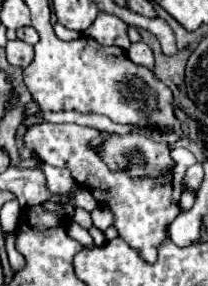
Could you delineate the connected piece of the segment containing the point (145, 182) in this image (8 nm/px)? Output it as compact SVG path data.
M37 123L37 125L31 125L27 127L25 135L23 135L23 141L25 141L25 147L31 149L35 155L39 155L41 161L49 163L49 165L55 165L55 167L67 167L73 175L73 179L91 191L91 195L97 199L97 203L109 207L109 211L113 213L113 227L117 229L119 237L123 237L139 255L143 261L147 263L155 263L157 261L157 251L161 247L161 243L165 243L169 239L169 225L173 223L173 219L181 213L181 205L179 201L173 201L171 199L171 171L167 169L163 175L159 177L131 177L125 169L109 169L107 163L101 159L99 151L103 149L103 145L99 147L91 147L91 141L97 139L99 135L105 135L109 137L111 133L107 131L99 131L95 127L83 127L83 125L75 125L75 123Z

